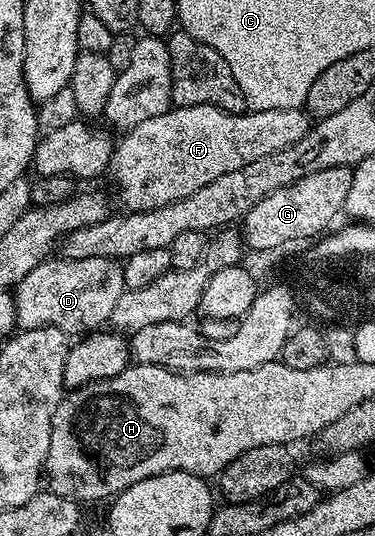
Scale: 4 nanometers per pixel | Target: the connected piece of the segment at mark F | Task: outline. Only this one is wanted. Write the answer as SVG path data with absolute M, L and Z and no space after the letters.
M174 106L152 120L129 127L121 139L117 139L114 156L110 160L109 173L114 173L118 185L118 198L127 211L155 210L164 208L184 196L192 196L204 184L212 184L216 176L224 172L236 172L260 156L268 156L277 150L287 150L304 137L312 125L312 118L305 109L297 110L255 110L245 114L229 114L215 106Z

